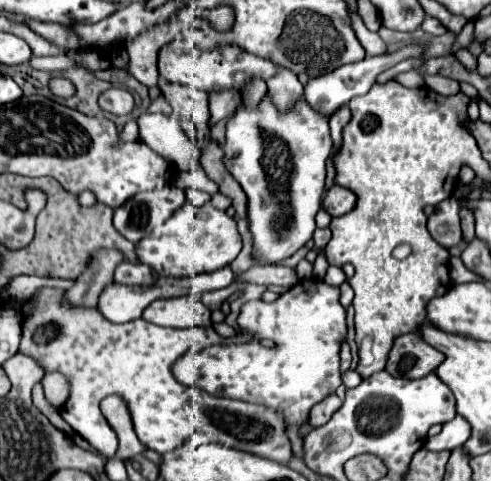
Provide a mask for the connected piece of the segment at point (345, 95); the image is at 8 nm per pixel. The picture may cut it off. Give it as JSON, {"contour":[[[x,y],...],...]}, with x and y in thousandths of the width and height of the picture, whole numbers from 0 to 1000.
{"contour":[[[837,96],[837,100],[821,100],[813,108],[796,108],[796,112],[780,112],[780,116],[743,116],[735,129],[723,129],[723,133],[703,133],[703,137],[690,137],[686,146],[674,146],[670,154],[654,154],[646,162],[633,162],[625,175],[621,175],[621,204],[625,212],[654,237],[666,237],[674,241],[690,220],[707,216],[719,200],[739,200],[752,191],[752,183],[764,175],[764,162],[804,137],[809,129],[833,121],[833,116],[862,116],[862,96]]]}

